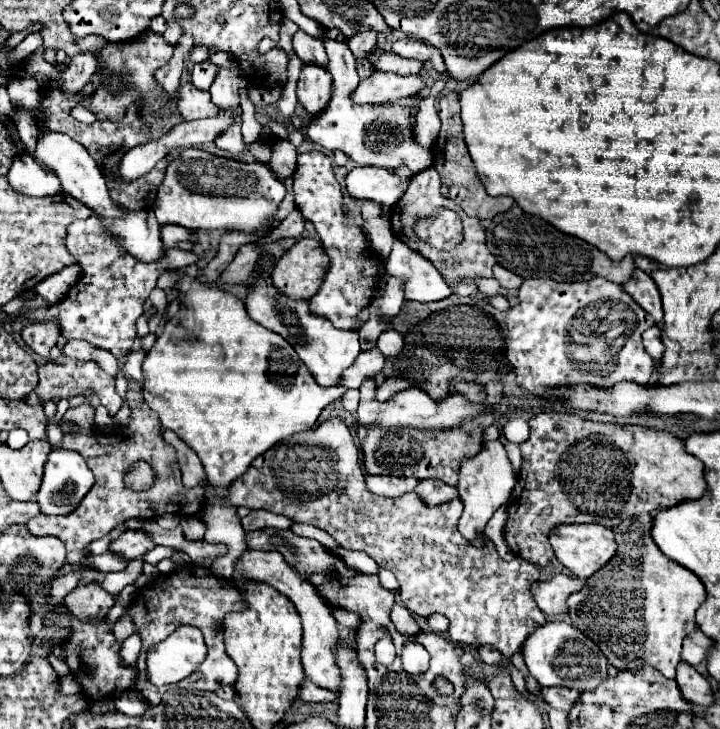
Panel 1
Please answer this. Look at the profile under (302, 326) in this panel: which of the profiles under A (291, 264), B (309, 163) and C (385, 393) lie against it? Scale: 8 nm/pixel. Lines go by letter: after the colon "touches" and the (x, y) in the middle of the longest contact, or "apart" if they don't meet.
A: touches (285, 294)
B: touches (328, 319)
C: apart

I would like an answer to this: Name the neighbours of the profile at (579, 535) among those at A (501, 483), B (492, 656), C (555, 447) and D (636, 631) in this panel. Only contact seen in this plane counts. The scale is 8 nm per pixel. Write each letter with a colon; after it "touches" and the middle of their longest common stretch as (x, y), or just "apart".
A: apart
B: apart
C: touches (573, 524)
D: touches (611, 558)

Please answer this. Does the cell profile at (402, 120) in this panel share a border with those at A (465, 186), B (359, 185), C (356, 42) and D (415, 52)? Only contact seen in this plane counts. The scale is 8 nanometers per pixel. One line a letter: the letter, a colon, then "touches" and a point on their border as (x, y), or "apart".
A: touches (432, 157)
B: touches (374, 166)
C: touches (350, 50)
D: apart

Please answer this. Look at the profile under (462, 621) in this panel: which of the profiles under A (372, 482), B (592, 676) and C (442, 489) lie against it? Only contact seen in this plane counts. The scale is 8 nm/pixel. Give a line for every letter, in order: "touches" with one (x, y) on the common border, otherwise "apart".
A: touches (382, 495)
B: touches (530, 633)
C: touches (432, 505)

